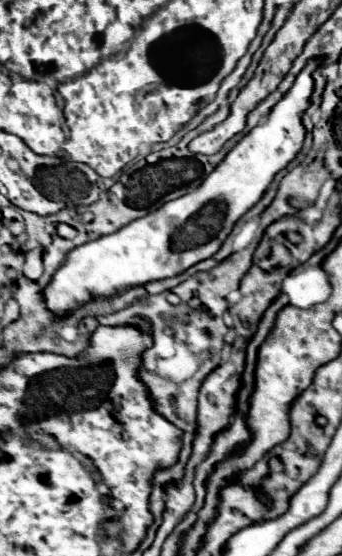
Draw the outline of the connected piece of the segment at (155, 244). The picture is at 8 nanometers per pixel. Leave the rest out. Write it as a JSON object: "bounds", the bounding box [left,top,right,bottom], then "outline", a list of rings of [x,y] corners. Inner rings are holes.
{"bounds":[43,59,319,319],"outline":[[[313,59],[299,73],[295,85],[271,109],[267,121],[249,131],[195,191],[165,203],[161,209],[131,221],[127,227],[111,235],[103,235],[69,251],[65,263],[55,271],[53,279],[43,289],[45,305],[55,319],[63,319],[97,297],[117,297],[131,287],[175,277],[217,253],[235,221],[263,197],[275,173],[285,169],[287,163],[299,153],[305,139],[299,111],[309,107],[309,97],[313,93],[311,73],[317,65],[319,59]]]}

